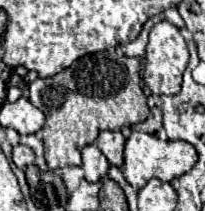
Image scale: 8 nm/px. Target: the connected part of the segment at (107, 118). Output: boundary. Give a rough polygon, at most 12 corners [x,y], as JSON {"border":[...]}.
{"border":[[112,49],[36,79],[52,171],[146,121],[140,61]]}

